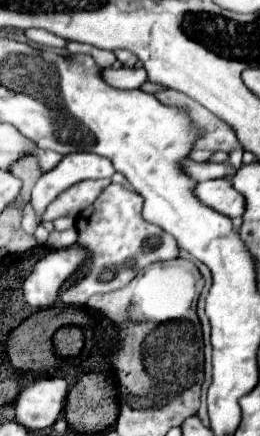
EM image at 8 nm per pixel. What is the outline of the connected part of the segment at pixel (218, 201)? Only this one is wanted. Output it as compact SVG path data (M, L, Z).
M210 179L194 187L194 195L218 213L226 217L240 217L244 213L244 197L232 187L230 179Z

